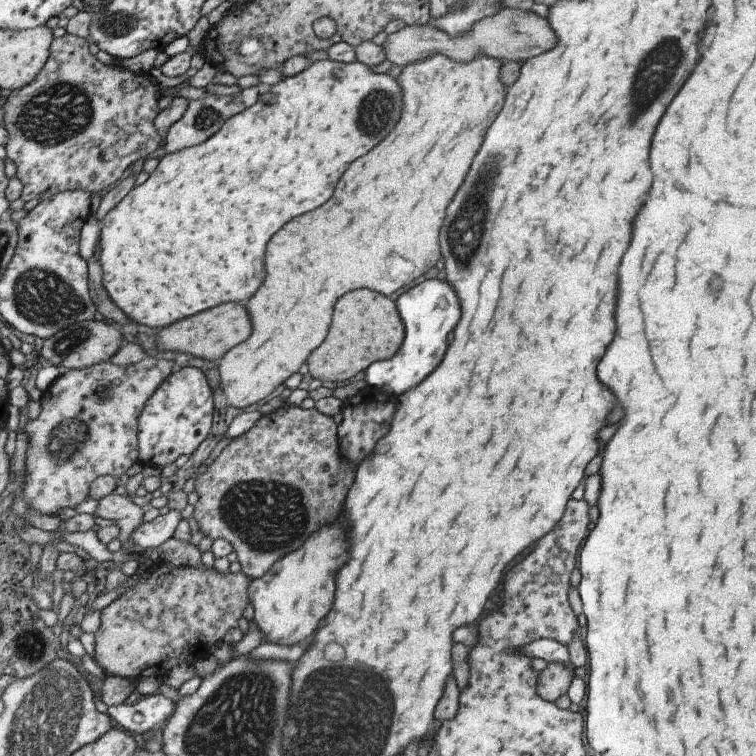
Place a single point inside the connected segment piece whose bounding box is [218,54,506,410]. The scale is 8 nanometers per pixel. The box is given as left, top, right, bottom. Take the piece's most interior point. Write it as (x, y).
(374, 232)

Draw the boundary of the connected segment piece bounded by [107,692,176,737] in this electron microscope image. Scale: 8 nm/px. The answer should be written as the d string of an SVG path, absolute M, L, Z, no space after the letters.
M160 692L144 696L137 704L113 704L107 713L114 718L117 726L140 737L148 730L164 726L165 720L172 714L172 699Z

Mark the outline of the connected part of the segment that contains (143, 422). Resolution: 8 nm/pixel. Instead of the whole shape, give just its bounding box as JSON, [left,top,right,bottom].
[138,365,213,468]

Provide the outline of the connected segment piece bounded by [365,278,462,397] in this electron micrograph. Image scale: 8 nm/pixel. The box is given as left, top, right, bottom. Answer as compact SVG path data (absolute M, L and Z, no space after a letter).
M426 278L424 282L408 288L396 300L396 306L405 326L403 343L394 356L370 364L365 380L376 392L400 397L402 393L420 384L442 362L448 348L448 334L456 328L462 312L456 292L446 280L440 278Z

